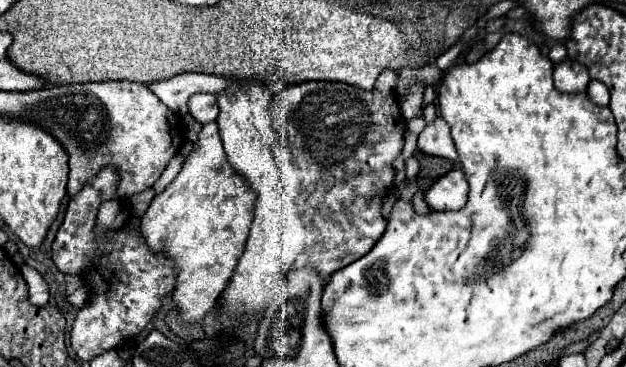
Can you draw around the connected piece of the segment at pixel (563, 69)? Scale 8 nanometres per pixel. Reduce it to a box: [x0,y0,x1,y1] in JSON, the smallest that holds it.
[553,60,589,94]

